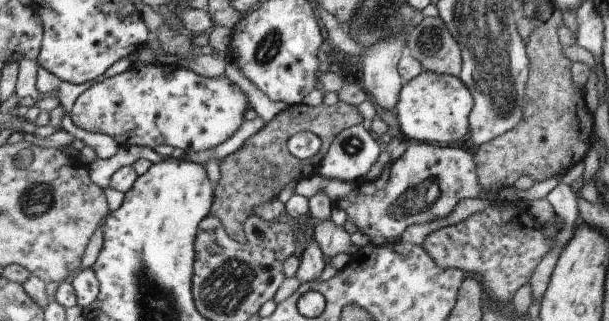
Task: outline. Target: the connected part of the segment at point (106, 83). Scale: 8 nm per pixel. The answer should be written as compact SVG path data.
M154 61L146 65L135 64L126 71L103 78L81 92L72 103L69 113L69 127L84 132L100 133L115 139L120 147L148 147L168 145L184 151L204 151L226 142L244 122L244 112L250 107L248 100L236 84L225 75L220 78L204 78L191 70L161 70Z

